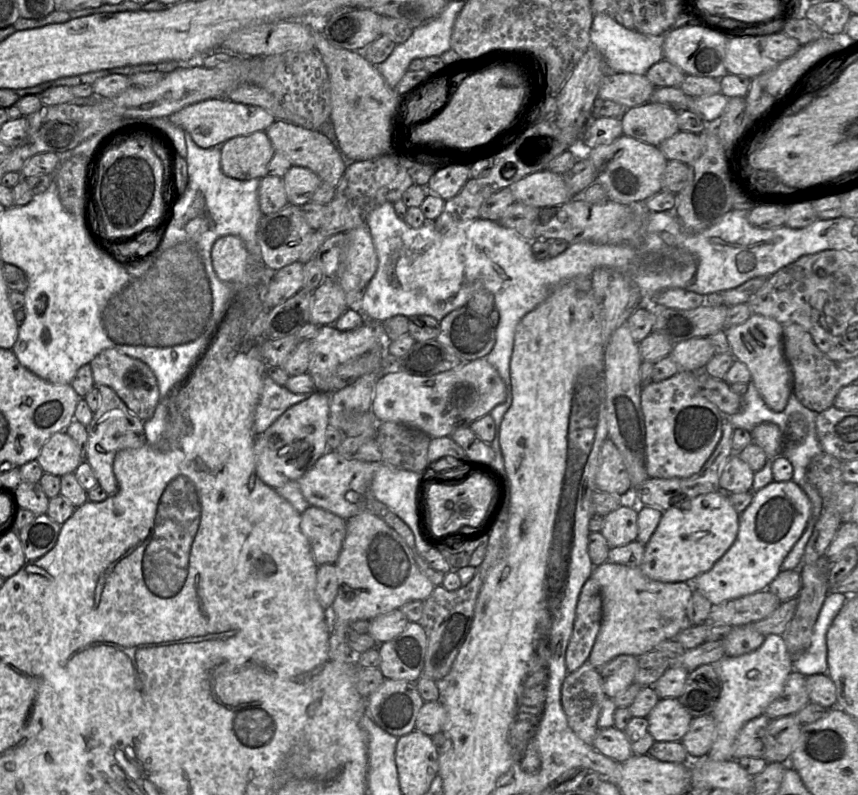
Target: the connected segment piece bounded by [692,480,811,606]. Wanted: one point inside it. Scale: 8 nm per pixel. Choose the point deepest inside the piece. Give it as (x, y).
(777, 516)

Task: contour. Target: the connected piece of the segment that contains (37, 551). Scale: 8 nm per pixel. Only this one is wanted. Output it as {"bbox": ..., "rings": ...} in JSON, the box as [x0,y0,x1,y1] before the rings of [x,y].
{"bbox":[19,514,61,561],"rings":[[[47,514],[37,516],[31,523],[19,530],[27,561],[36,560],[49,552],[56,544],[61,525]]]}

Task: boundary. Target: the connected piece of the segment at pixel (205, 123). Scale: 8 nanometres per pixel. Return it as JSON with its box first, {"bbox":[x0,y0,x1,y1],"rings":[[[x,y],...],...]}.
{"bbox":[168,98,276,148],"rings":[[[212,98],[188,105],[171,114],[168,119],[189,133],[200,148],[221,146],[233,137],[266,131],[276,121],[275,117],[262,107],[235,103],[228,98]]]}

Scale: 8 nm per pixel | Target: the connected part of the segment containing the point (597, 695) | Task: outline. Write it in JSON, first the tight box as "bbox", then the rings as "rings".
{"bbox":[560,660,606,745],"rings":[[[587,660],[577,670],[568,673],[561,685],[560,698],[569,727],[585,743],[592,745],[598,729],[597,721],[606,698],[598,669]]]}

